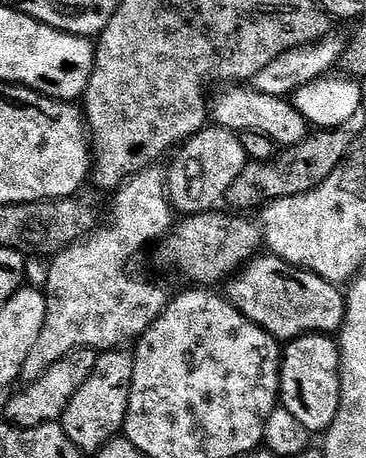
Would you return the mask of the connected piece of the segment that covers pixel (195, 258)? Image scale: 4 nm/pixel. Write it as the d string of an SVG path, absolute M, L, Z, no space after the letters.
M221 211L198 212L178 219L160 241L162 266L173 267L183 279L193 283L190 285L217 286L213 284L228 281L254 259L263 248L260 223L252 224L244 215Z

